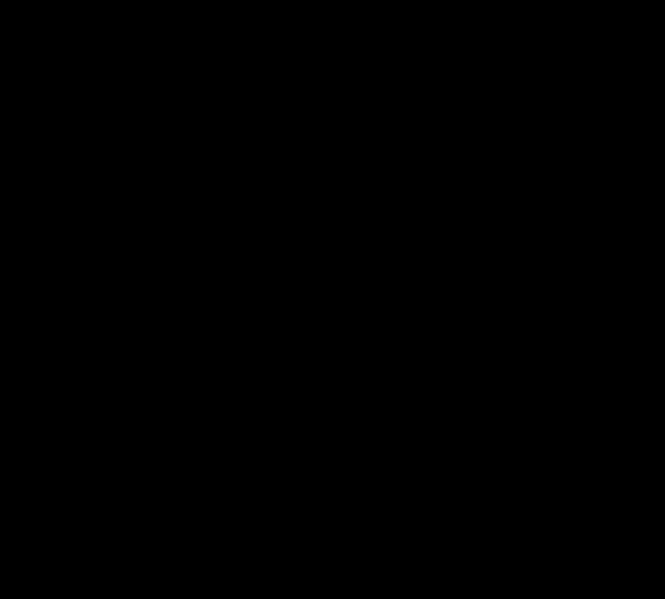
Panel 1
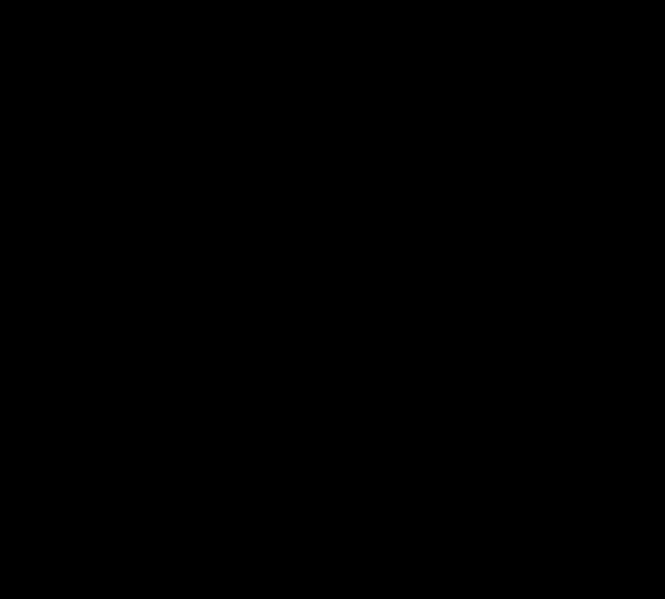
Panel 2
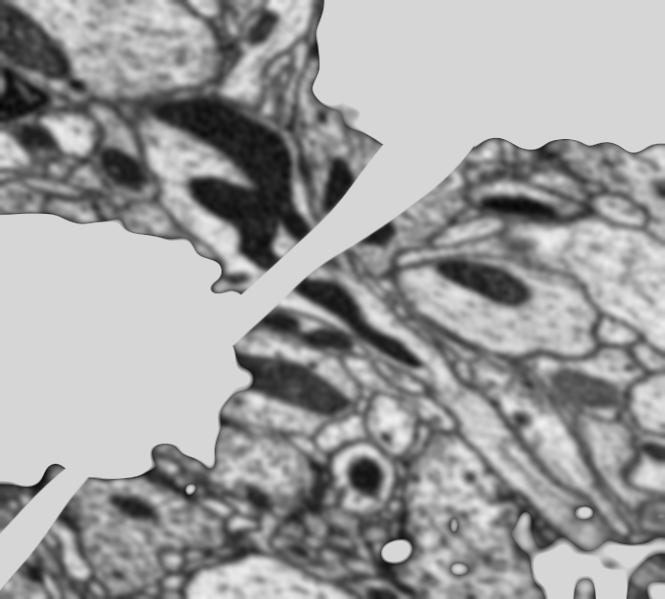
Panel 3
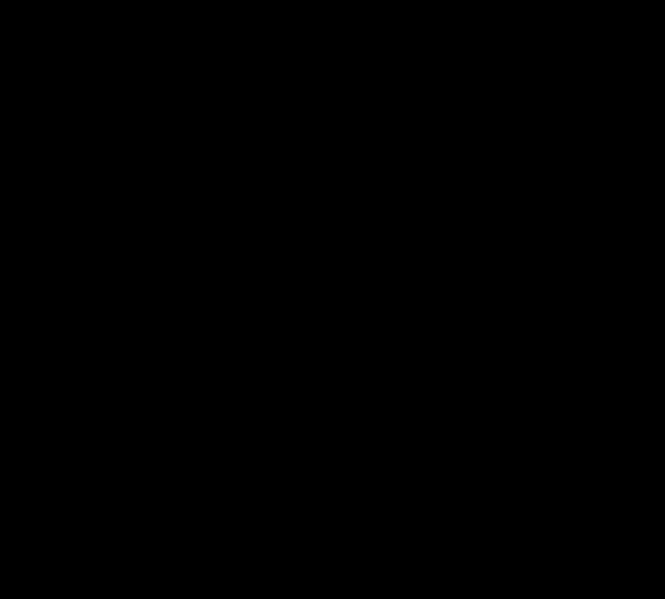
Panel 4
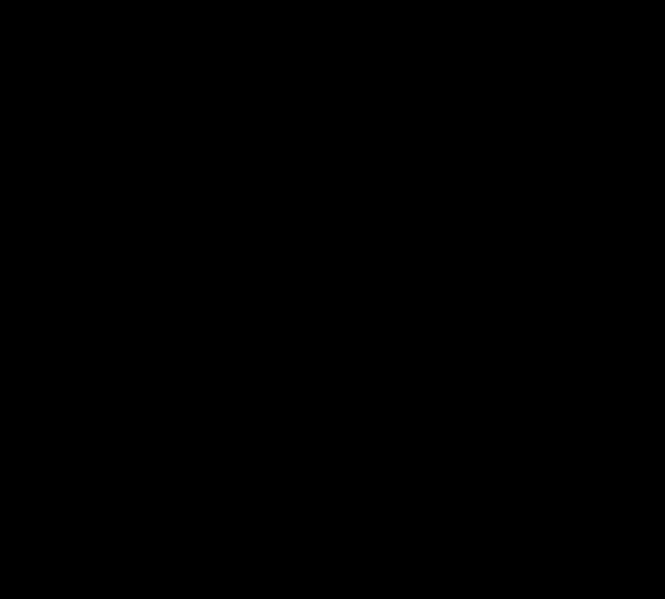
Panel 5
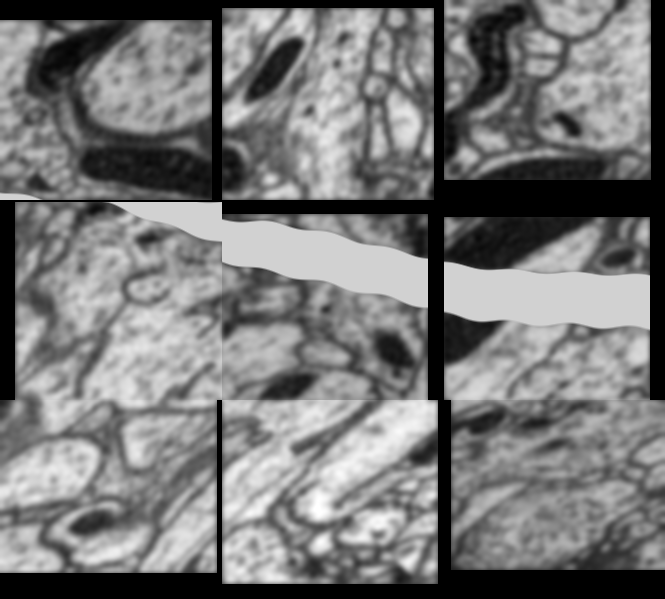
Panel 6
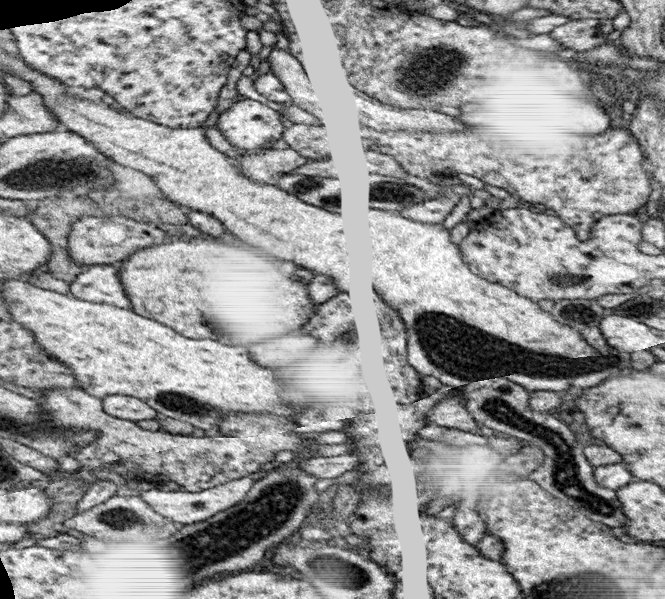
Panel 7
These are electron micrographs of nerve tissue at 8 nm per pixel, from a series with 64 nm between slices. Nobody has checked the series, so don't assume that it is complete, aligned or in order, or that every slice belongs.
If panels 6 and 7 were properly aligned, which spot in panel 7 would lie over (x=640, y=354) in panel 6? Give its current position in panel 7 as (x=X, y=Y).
(x=598, y=269)

